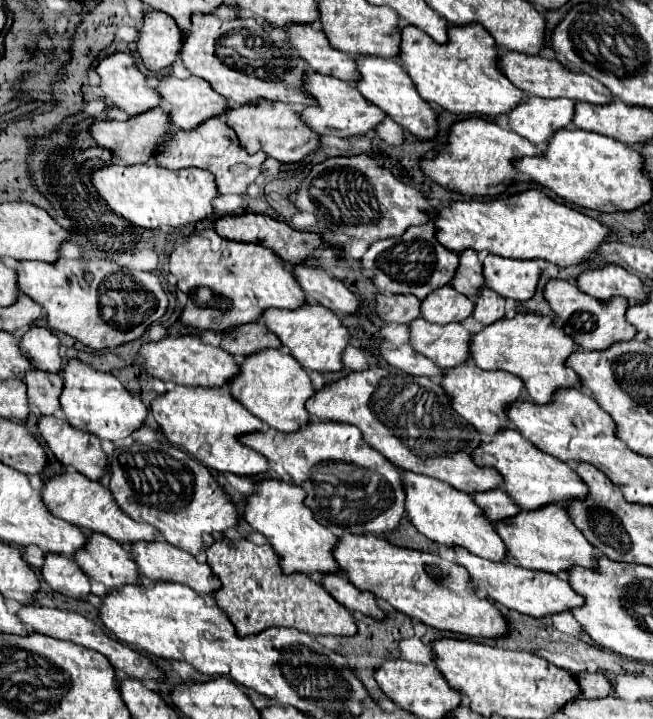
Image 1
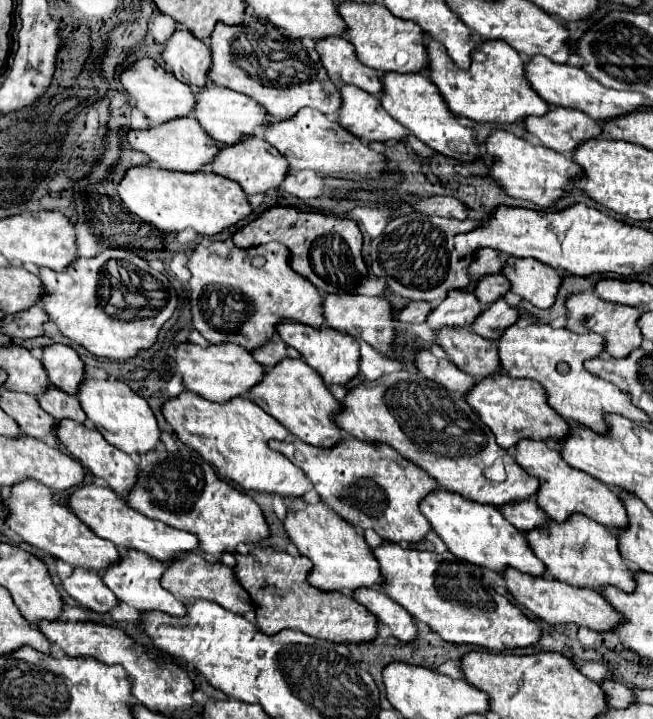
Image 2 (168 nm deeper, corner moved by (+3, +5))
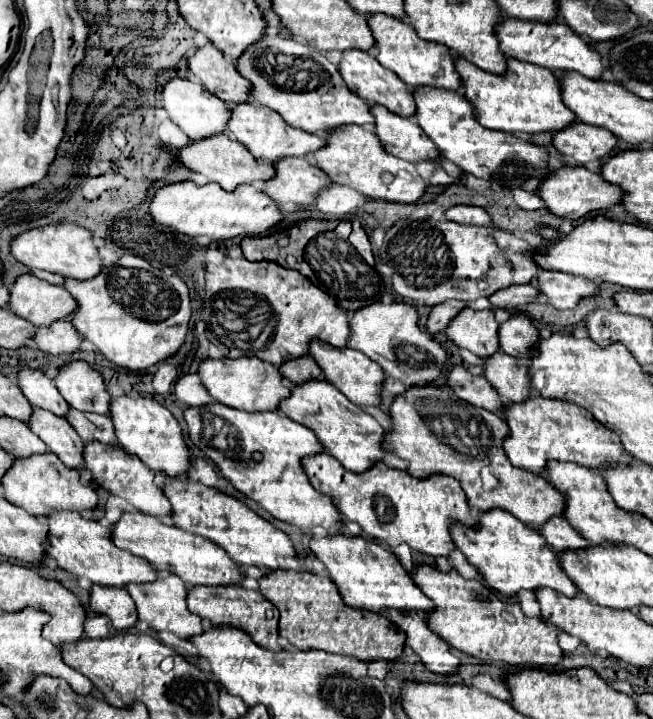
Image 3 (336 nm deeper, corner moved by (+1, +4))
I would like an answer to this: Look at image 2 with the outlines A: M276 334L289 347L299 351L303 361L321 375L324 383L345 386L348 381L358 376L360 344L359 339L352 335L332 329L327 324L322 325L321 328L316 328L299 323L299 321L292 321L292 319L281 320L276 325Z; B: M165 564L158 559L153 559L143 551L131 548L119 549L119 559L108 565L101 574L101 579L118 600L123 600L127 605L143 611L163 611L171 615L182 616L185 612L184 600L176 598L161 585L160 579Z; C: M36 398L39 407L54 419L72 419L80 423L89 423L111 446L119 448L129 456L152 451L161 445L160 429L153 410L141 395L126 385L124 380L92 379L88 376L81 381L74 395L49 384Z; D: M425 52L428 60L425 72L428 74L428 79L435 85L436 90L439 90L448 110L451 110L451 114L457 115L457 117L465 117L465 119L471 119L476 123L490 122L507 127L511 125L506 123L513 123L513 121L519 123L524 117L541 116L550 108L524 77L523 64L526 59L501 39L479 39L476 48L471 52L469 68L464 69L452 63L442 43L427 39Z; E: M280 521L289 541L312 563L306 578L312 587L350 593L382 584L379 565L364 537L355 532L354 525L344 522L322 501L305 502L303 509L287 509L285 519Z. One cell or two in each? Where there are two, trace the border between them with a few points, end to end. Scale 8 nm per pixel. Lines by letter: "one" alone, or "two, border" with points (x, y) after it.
A: one
B: one
C: two, border (74, 394), (78, 405), (86, 416), (87, 422)
D: one
E: one

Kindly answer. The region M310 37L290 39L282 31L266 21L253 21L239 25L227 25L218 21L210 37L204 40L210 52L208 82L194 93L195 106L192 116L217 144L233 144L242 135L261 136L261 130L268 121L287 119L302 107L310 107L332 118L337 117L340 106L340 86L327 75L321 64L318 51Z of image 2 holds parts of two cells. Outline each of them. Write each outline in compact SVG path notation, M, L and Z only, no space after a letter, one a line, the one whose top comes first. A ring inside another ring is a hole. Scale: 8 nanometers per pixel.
M218 21L210 37L204 40L210 52L211 64L207 77L216 86L226 87L238 91L254 99L258 105L264 107L266 117L270 122L287 119L296 114L302 107L310 107L332 118L337 117L340 106L340 86L327 75L321 64L318 51L315 50L310 37L290 39L282 35L282 31L266 21L253 21L239 25L227 25Z
M206 82L204 87L194 93L195 106L190 112L192 116L217 144L233 144L242 135L261 136L264 124L268 123L264 107L261 107L247 95L238 91L229 90L226 87L216 86L212 82Z

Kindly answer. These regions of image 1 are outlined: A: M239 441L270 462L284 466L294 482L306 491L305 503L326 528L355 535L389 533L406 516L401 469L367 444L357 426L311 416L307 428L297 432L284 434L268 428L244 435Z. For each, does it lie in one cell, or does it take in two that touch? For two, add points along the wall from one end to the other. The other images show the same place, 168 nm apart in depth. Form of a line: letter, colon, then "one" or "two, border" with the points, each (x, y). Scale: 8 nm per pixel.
A: one

